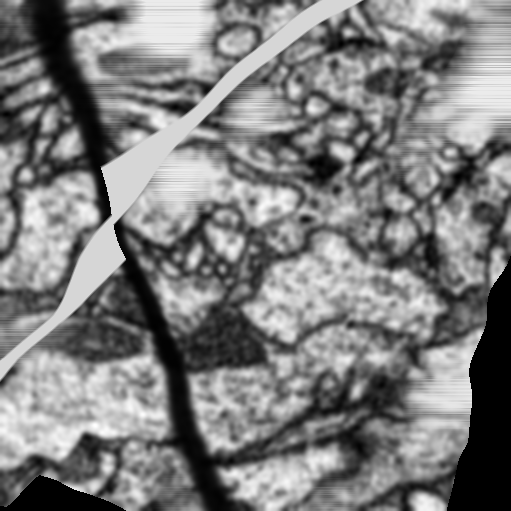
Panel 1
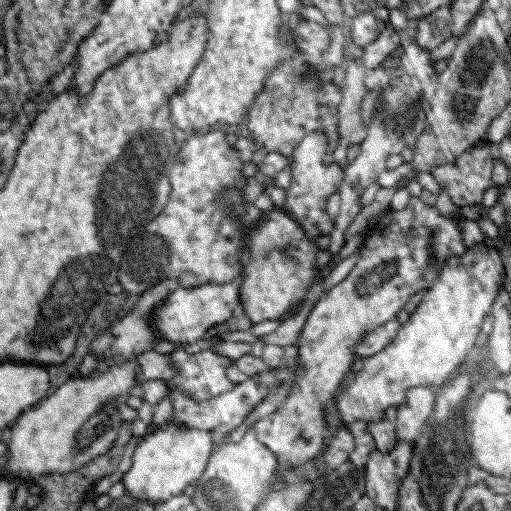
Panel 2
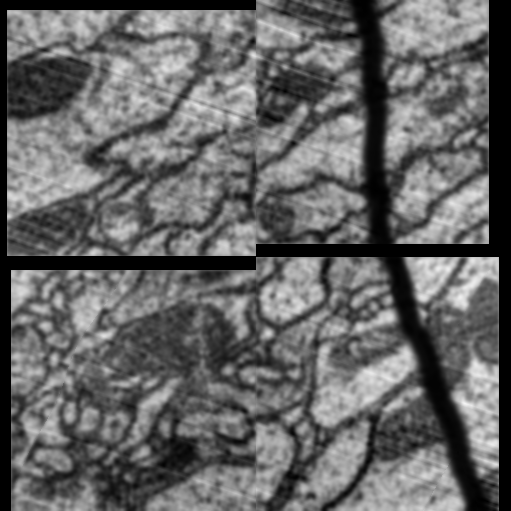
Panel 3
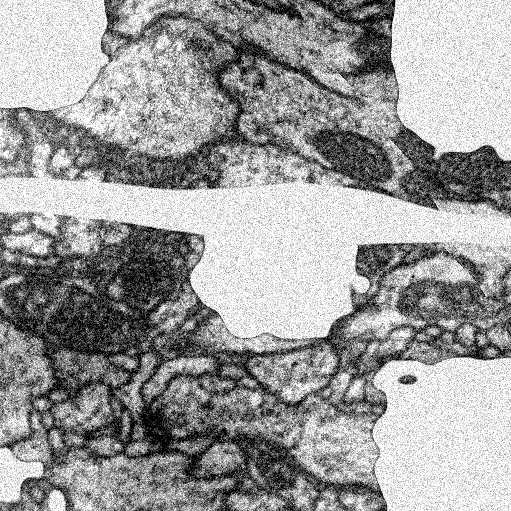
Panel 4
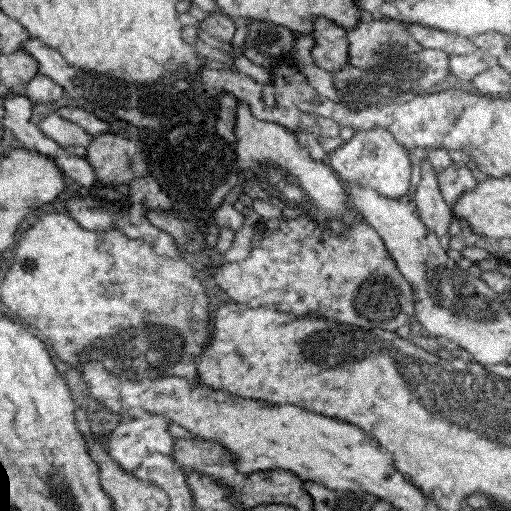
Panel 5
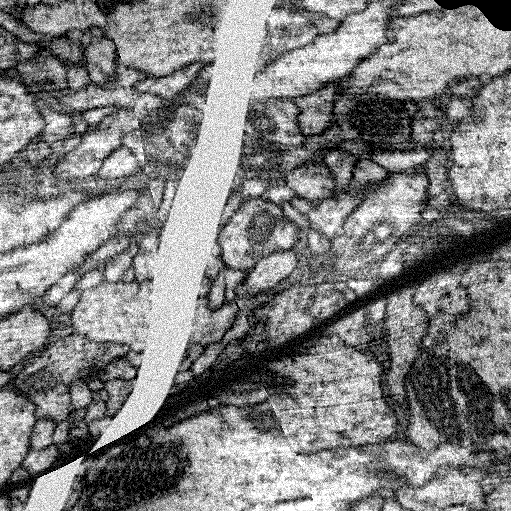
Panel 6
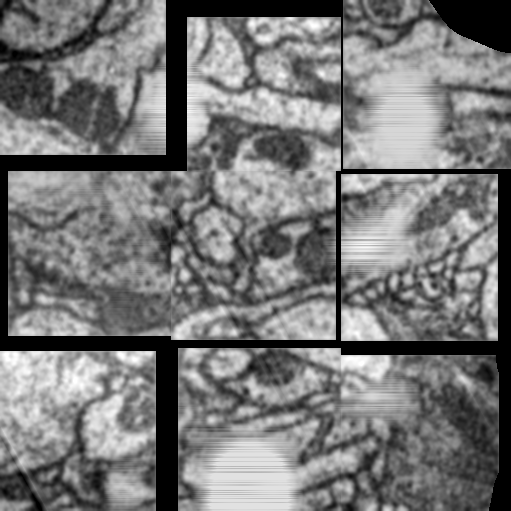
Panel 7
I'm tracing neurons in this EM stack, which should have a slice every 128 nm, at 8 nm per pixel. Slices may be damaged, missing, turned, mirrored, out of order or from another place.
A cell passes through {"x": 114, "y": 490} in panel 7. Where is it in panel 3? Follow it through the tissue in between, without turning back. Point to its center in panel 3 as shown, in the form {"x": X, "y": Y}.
{"x": 406, "y": 75}

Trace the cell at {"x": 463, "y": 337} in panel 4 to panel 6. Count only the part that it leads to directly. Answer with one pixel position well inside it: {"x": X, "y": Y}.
{"x": 118, "y": 390}

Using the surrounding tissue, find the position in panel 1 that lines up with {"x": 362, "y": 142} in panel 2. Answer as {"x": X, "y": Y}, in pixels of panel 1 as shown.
{"x": 292, "y": 161}

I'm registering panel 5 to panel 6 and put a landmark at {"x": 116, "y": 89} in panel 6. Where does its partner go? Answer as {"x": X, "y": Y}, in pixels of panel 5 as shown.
{"x": 495, "y": 6}

